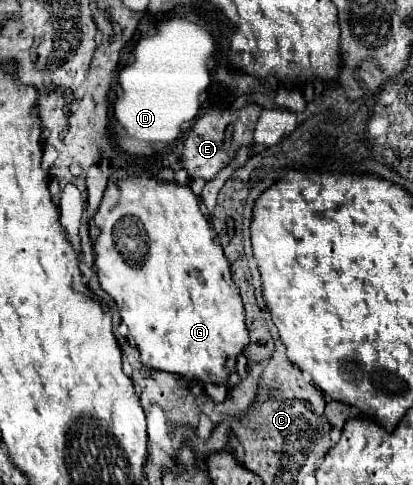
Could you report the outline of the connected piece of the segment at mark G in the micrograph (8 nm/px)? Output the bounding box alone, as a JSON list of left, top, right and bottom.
[95,168,249,384]

